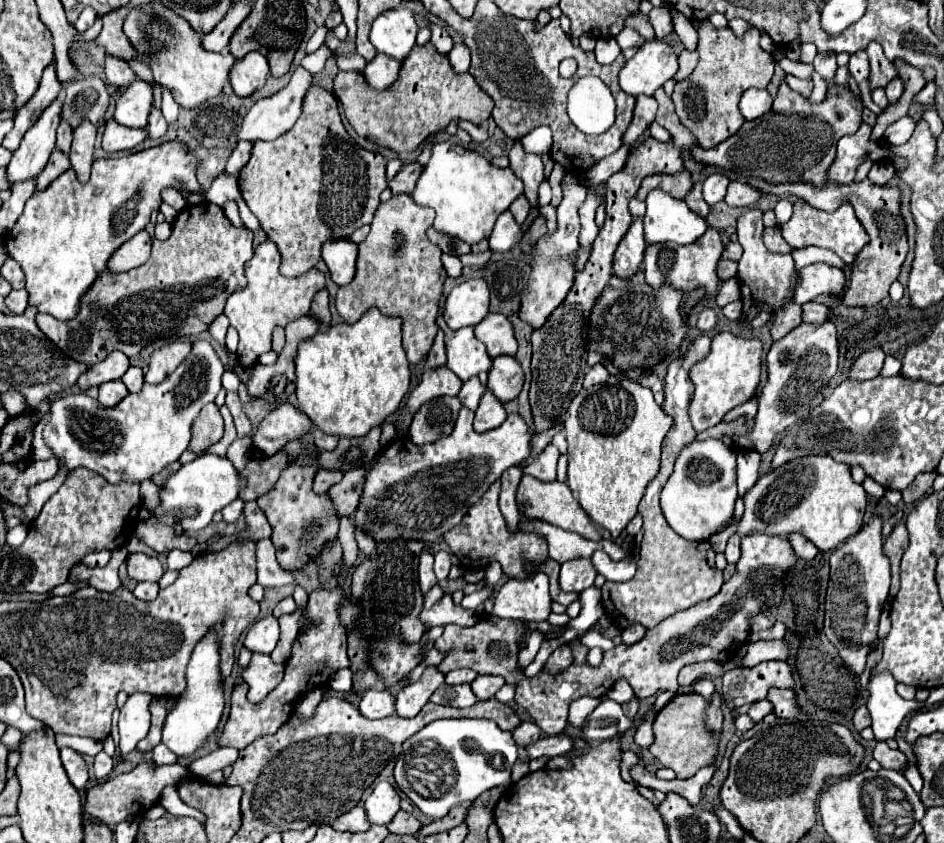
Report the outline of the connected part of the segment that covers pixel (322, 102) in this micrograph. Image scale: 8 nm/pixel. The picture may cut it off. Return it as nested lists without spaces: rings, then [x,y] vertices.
[[[321,86],[309,90],[305,108],[289,132],[273,142],[253,144],[251,158],[239,174],[239,188],[281,252],[281,274],[299,276],[315,268],[323,242],[351,238],[357,228],[371,224],[379,196],[387,188],[387,160],[381,154],[377,160],[365,160],[361,152],[343,128],[339,100]]]

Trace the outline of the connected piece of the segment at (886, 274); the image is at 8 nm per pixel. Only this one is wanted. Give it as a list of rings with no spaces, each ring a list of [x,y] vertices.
[[[729,176],[731,180],[743,180],[749,182],[751,186],[759,188],[761,192],[771,192],[777,196],[787,196],[787,194],[795,194],[799,198],[803,198],[807,204],[819,208],[819,210],[827,210],[833,212],[837,210],[841,204],[853,204],[855,206],[855,214],[861,220],[865,232],[869,234],[869,242],[865,244],[865,248],[857,254],[853,268],[851,268],[851,278],[849,278],[849,286],[845,288],[843,296],[839,298],[847,308],[871,308],[875,304],[879,304],[883,298],[889,296],[889,286],[897,280],[901,264],[907,256],[907,234],[905,234],[905,224],[903,218],[899,216],[899,188],[895,186],[875,186],[869,180],[863,182],[853,182],[853,184],[825,184],[823,188],[815,188],[811,184],[767,184],[763,180],[747,180],[743,176]]]

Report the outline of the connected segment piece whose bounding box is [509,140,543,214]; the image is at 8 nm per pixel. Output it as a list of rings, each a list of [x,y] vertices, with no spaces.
[[[517,140],[513,150],[509,152],[509,162],[511,162],[511,170],[523,180],[525,184],[525,196],[531,204],[531,210],[535,210],[539,214],[539,196],[537,196],[537,188],[543,180],[543,162],[541,156],[537,154],[529,154],[523,150],[521,142]]]

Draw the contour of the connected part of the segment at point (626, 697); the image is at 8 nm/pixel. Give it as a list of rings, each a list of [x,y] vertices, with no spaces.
[[[625,679],[618,680],[607,693],[607,696],[619,704],[628,703],[636,697],[633,689]]]

